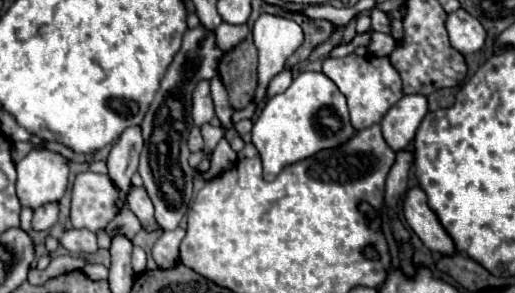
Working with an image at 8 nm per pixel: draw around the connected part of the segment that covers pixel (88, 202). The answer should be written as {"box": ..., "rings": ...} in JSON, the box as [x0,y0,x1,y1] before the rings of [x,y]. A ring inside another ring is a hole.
{"box":[71,173,117,233],"rings":[[[79,173],[71,193],[71,225],[73,229],[89,229],[93,233],[107,227],[117,215],[117,185],[101,173]]]}

